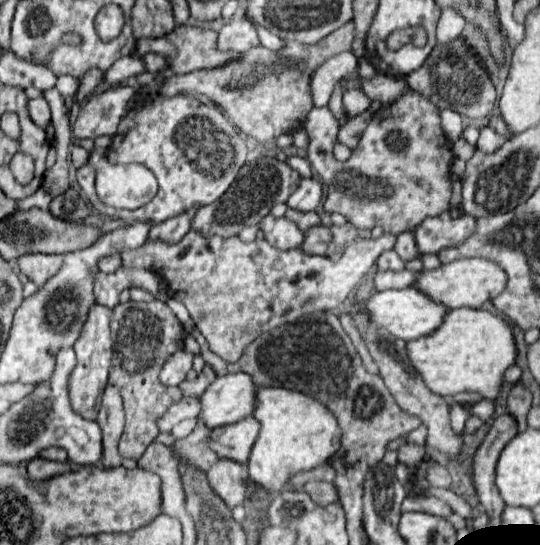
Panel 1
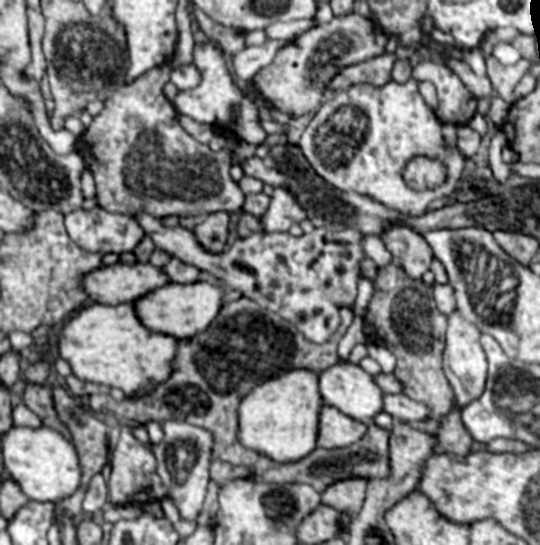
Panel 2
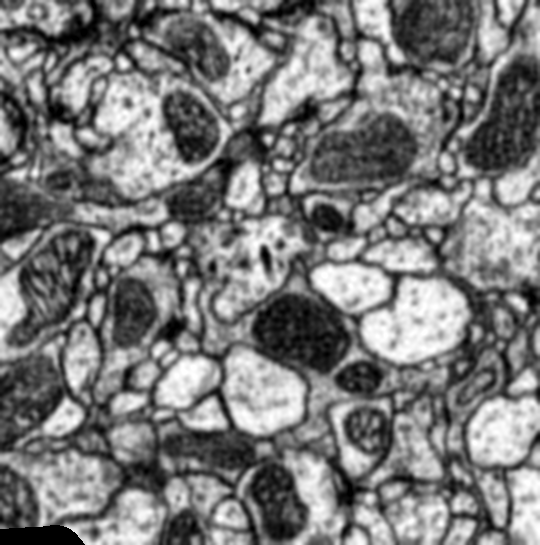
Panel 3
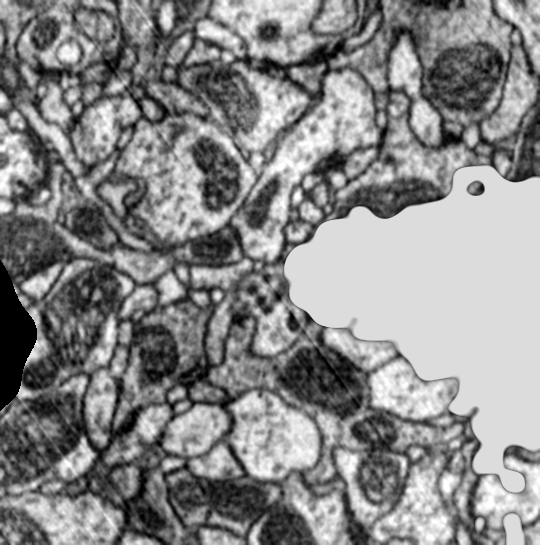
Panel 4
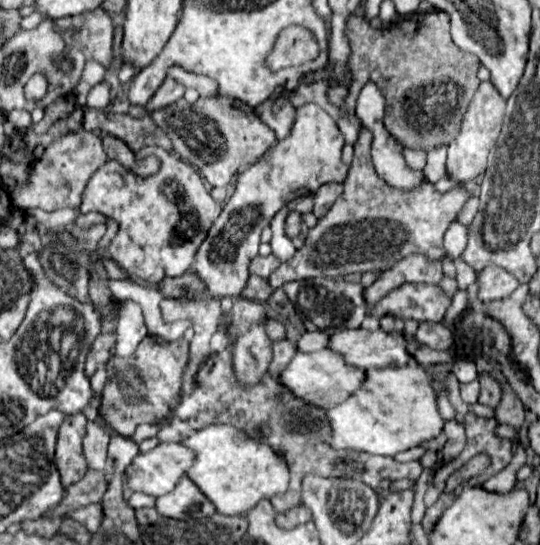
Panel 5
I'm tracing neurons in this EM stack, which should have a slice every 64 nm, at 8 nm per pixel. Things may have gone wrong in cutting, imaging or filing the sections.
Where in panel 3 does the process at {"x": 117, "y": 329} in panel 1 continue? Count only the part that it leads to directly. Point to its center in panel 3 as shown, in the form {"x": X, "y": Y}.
{"x": 145, "y": 301}

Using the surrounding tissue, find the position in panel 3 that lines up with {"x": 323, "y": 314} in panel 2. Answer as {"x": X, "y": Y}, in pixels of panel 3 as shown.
{"x": 219, "y": 300}

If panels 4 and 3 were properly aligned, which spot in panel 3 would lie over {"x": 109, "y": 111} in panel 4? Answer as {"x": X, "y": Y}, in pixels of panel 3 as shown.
{"x": 81, "y": 68}

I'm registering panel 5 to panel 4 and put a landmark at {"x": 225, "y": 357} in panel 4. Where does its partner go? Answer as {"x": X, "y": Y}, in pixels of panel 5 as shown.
{"x": 195, "y": 394}

